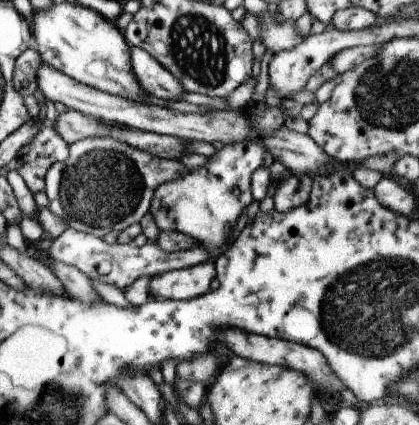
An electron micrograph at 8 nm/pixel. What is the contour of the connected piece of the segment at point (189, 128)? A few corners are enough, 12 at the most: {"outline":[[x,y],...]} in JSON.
{"outline":[[40,63],[52,103],[104,122],[224,144],[256,139],[245,111],[176,113]]}

